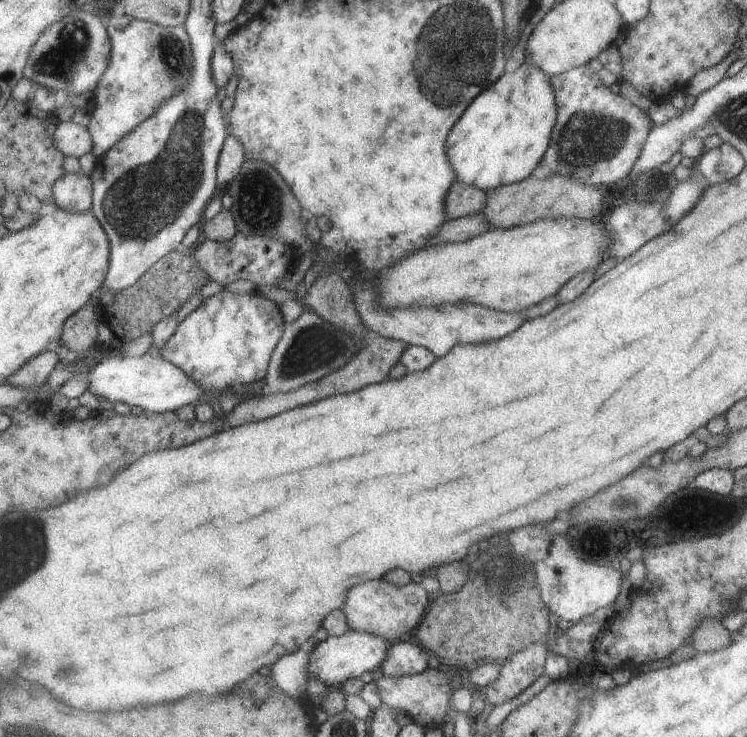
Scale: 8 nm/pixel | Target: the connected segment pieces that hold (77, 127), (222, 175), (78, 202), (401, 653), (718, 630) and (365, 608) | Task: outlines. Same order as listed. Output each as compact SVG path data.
M72 120L63 121L55 132L55 146L65 154L81 158L85 154L93 153L94 138L87 126L83 126Z
M231 132L220 154L218 182L230 185L239 176L246 160L246 148L243 142Z
M66 174L54 186L55 203L67 212L89 212L93 208L93 180L81 174Z
M397 642L386 652L386 660L380 665L383 676L411 676L428 668L425 652L411 642Z
M704 618L691 632L691 645L697 652L707 654L707 652L721 650L729 644L731 640L728 628L722 626L720 620L715 618Z
M381 578L363 582L359 586L351 586L349 590L346 604L341 609L349 629L367 632L367 634L378 634L381 638L386 638L387 642L400 638L411 629L417 628L428 609L428 593L420 584L411 580L403 586L393 586Z

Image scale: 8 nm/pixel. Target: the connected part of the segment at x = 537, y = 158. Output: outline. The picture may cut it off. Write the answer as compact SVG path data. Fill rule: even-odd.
M524 61L514 72L503 73L469 103L445 138L445 158L455 172L455 181L487 192L538 171L557 114L549 77Z

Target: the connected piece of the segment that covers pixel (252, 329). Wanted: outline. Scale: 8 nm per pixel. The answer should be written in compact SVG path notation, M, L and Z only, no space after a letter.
M224 289L221 294L203 300L198 308L187 315L179 324L177 332L156 354L179 366L207 390L226 390L237 385L258 383L266 380L272 354L286 332L286 323L282 306L266 298L257 289L242 294Z

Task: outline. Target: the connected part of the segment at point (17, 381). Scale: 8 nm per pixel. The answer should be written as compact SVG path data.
M49 351L33 358L27 362L21 370L17 370L11 378L9 378L9 384L15 384L19 388L27 388L27 390L33 390L33 388L41 388L41 386L47 384L51 373L54 372L57 365L61 362L59 360L59 354L57 352Z

